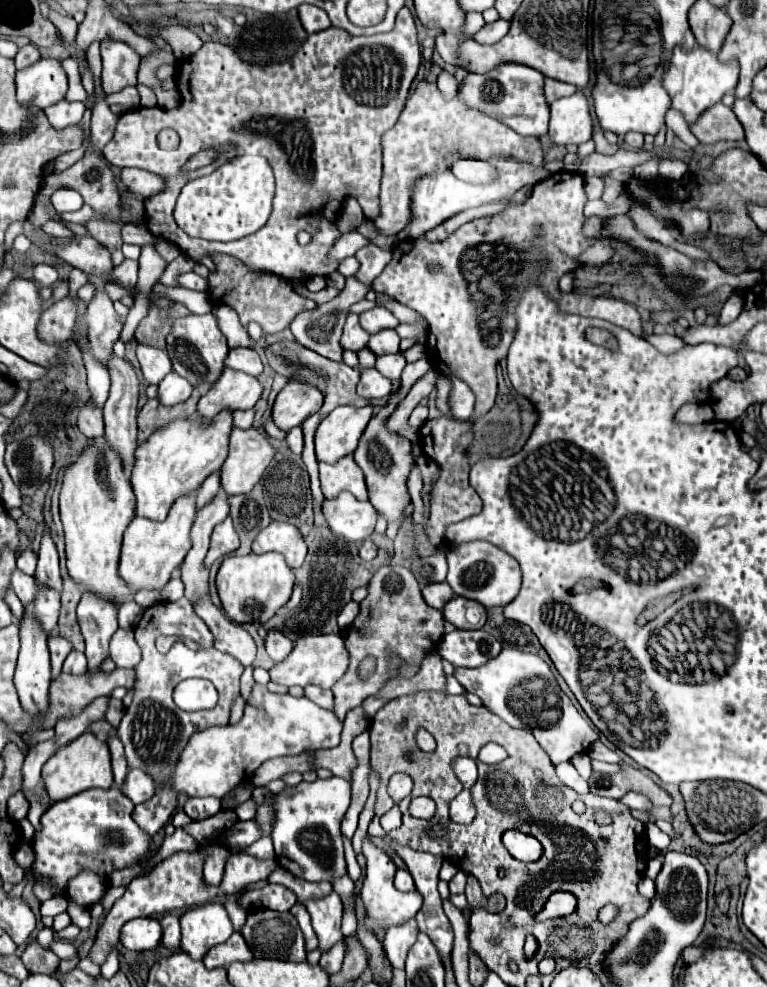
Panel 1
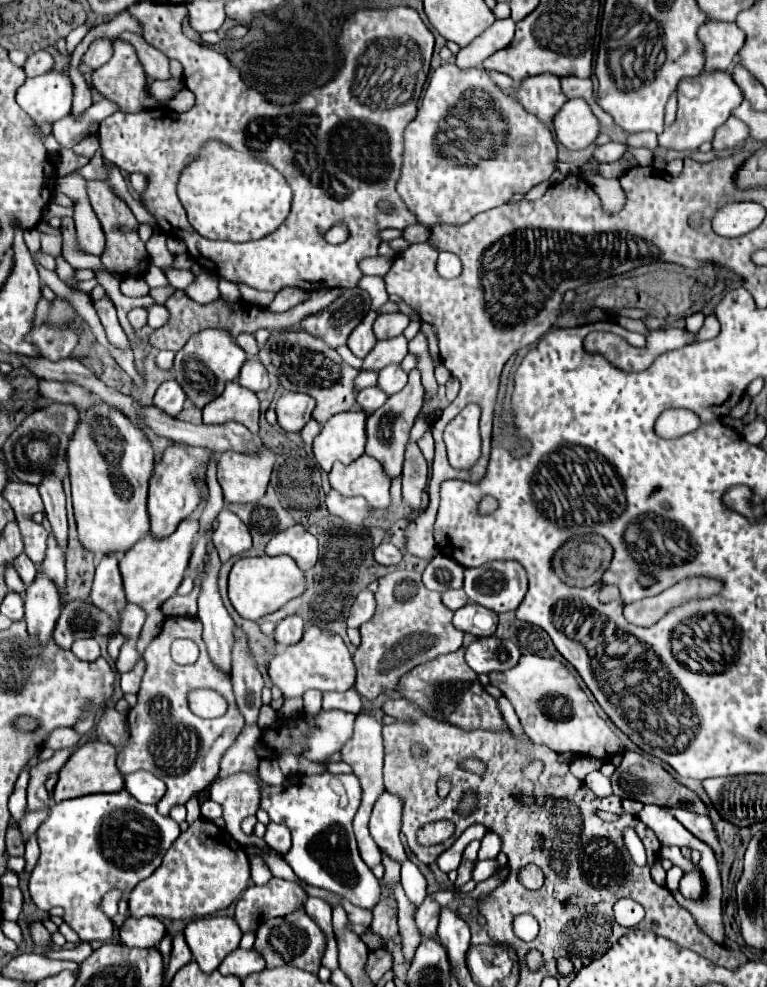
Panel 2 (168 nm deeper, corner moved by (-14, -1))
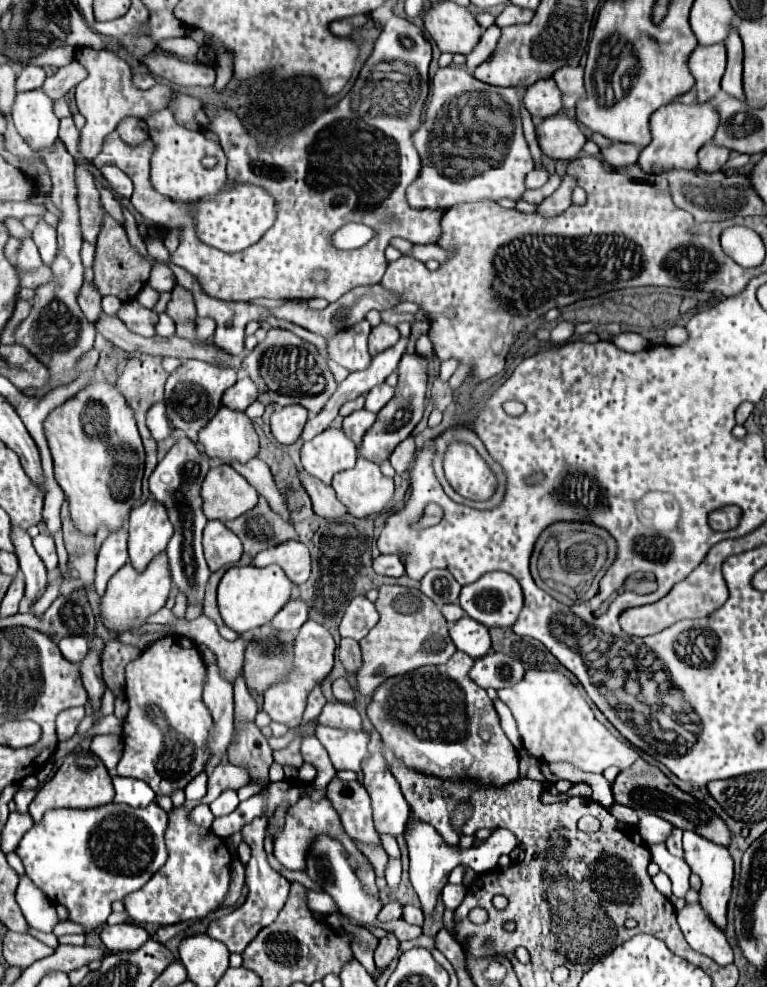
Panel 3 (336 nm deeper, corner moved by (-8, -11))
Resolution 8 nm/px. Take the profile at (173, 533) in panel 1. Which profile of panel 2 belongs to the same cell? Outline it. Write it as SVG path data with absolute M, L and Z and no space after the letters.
M184 519L170 537L154 539L148 533L132 549L128 549L126 555L120 559L120 573L122 573L122 587L124 587L126 601L136 603L136 605L144 607L144 611L148 611L148 619L146 619L142 633L140 633L140 639L138 639L138 653L140 655L148 647L150 639L154 639L162 629L164 615L162 615L160 607L166 599L170 599L176 593L178 585L182 583L184 571L186 571L190 555L192 555L192 541L194 541L196 533L198 533L198 521Z

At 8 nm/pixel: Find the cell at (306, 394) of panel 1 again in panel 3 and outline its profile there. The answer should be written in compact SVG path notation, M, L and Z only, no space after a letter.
M286 405L280 411L272 413L272 417L270 417L272 437L282 445L292 445L304 429L306 415L308 415L308 411L300 405Z

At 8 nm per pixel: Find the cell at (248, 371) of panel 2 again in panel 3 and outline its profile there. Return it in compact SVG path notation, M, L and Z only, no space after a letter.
M242 377L236 381L234 387L230 387L224 397L222 403L230 409L238 409L238 411L246 411L246 407L250 403L254 403L258 397L258 389L256 385L250 381L250 377Z

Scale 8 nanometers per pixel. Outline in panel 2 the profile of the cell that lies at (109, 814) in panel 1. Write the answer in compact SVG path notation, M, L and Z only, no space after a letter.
M118 791L84 795L56 803L50 807L46 821L38 827L36 835L40 845L40 859L30 875L30 897L42 911L50 911L52 907L60 905L64 909L64 923L68 923L82 941L90 943L112 939L112 921L100 909L102 897L112 889L130 893L142 879L150 877L160 867L162 857L180 835L180 827L174 819L160 815L156 805L144 805L132 799L128 791Z

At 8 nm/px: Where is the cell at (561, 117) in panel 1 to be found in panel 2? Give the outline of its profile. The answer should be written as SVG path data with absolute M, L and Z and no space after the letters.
M568 99L554 117L556 139L566 149L586 149L598 137L600 125L584 99Z

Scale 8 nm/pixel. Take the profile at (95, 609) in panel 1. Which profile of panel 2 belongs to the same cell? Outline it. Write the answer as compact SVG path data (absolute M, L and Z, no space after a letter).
M118 553L102 555L96 565L96 577L90 593L90 601L96 603L102 611L108 611L116 621L120 619L120 607L124 607L124 589L122 577L118 571Z

